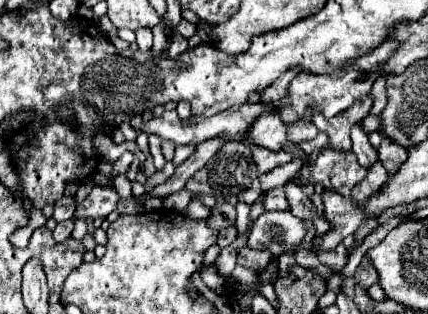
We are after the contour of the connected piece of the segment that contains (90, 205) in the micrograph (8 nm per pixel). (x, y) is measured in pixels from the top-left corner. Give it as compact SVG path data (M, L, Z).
M93 187L85 201L77 205L72 219L107 219L107 215L117 207L117 201L119 195L113 187Z

